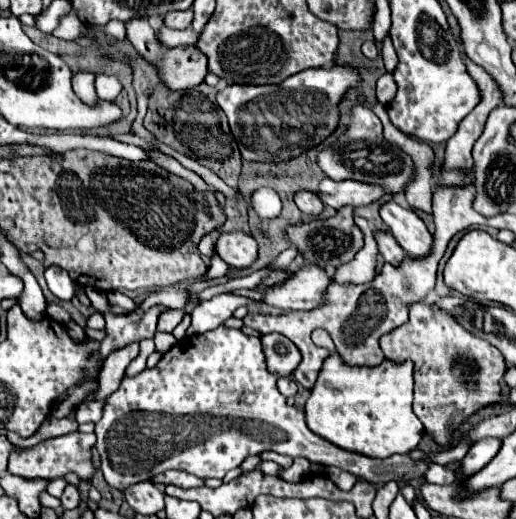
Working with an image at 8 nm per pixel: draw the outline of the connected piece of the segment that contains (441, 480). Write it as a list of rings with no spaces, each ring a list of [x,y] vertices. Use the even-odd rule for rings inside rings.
[[[431,465],[431,467],[427,469],[427,473],[425,473],[425,479],[427,479],[427,483],[451,485],[451,483],[455,483],[455,481],[453,481],[453,475],[455,475],[455,471],[449,469],[449,467]]]

